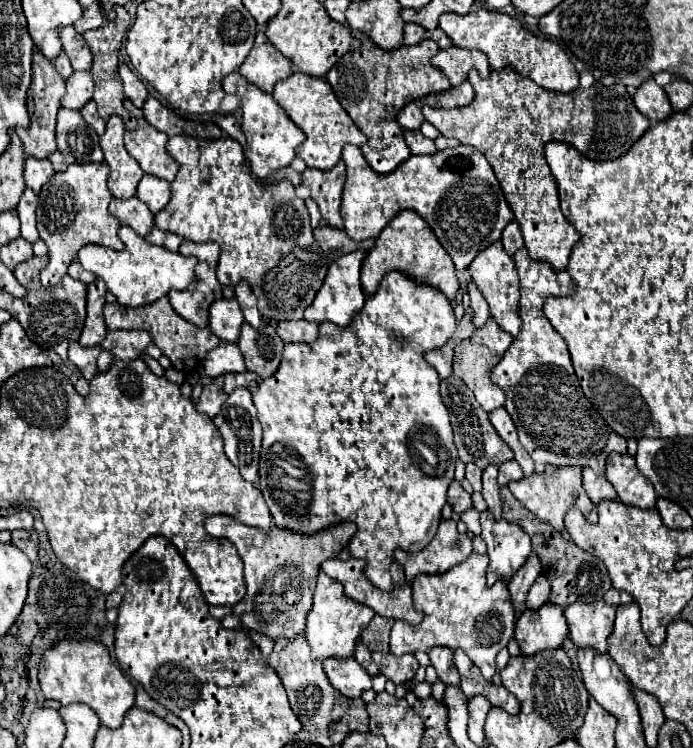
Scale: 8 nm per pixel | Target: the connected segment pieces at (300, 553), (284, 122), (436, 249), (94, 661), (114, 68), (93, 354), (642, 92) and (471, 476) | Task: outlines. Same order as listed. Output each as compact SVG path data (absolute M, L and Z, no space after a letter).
M212 516L206 518L206 532L212 538L230 540L244 562L244 580L248 592L234 606L232 614L242 620L242 626L248 632L258 632L272 640L292 640L296 636L304 636L306 614L312 608L312 594L316 588L320 564L324 560L336 558L342 548L348 546L356 532L356 524L340 522L340 526L332 526L324 530L324 534L314 534L308 538L302 534L292 534L290 530L274 528L270 528L268 534L262 534L262 530L252 530L234 518Z
M238 72L224 78L224 90L228 94L240 96L242 100L242 112L244 112L242 132L246 136L246 158L256 178L266 178L276 170L288 166L294 160L296 148L304 142L306 134L288 118L288 114L272 98L272 94L260 92L256 86L246 82L246 78L242 78Z
M400 212L376 238L374 248L366 254L362 260L360 270L360 284L366 296L372 296L378 290L378 284L384 274L390 270L402 272L410 276L416 282L428 284L436 290L440 290L448 300L454 300L460 284L456 278L456 268L452 266L452 258L448 258L448 252L440 246L438 238L432 234L430 226L416 214L416 212Z
M58 642L42 658L38 680L46 698L58 700L64 706L72 702L88 704L98 714L100 724L112 730L122 724L124 714L134 706L136 698L132 682L116 668L108 650L100 642Z
M120 8L118 16L114 22L108 22L106 26L102 26L100 30L90 30L84 34L84 40L86 44L90 46L90 52L94 56L94 64L92 64L92 76L94 76L94 84L96 84L96 90L94 90L94 96L92 100L98 104L98 114L108 120L110 116L120 116L126 124L128 130L134 130L136 128L136 118L132 118L124 106L122 106L122 100L124 100L124 92L122 92L122 82L120 82L120 76L118 76L118 50L122 46L122 40L126 36L130 28L130 16L126 10Z
M72 342L70 352L68 352L68 358L70 358L70 362L82 372L82 376L84 376L86 380L92 380L92 378L96 376L96 372L98 372L98 368L96 368L96 358L98 358L100 352L102 352L100 346L84 348L84 346L80 346L78 342Z
M648 78L636 92L634 96L636 108L652 122L666 120L674 110L670 106L670 100L666 92L654 82L654 78Z
M466 464L466 480L476 492L482 490L482 470L476 464Z

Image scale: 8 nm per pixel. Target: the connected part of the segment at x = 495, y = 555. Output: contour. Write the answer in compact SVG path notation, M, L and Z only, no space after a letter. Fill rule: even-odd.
M488 510L480 514L482 538L488 546L488 586L502 580L508 584L512 576L526 564L532 554L530 538L524 530L504 520L494 520Z

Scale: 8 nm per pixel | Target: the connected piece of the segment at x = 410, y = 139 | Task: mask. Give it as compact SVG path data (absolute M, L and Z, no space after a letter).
M406 130L404 138L406 138L406 144L412 150L412 154L434 154L436 152L434 142L430 138L424 138L422 132L418 132L418 130L414 130L414 132Z

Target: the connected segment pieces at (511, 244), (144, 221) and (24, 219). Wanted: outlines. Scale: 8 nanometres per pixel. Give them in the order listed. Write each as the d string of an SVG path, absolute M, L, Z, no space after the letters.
M516 220L510 222L510 224L504 228L500 240L502 240L502 244L504 244L504 250L506 250L510 256L524 246L524 242L522 242L522 232L520 232L520 226L518 226Z
M132 196L130 200L116 200L114 198L110 202L110 214L116 216L122 224L134 228L140 236L146 236L154 228L152 212L136 196Z
M24 190L20 204L16 208L16 214L20 218L22 224L22 238L28 240L30 244L34 244L38 240L38 230L36 230L36 204L38 204L38 196L34 194L34 190Z

